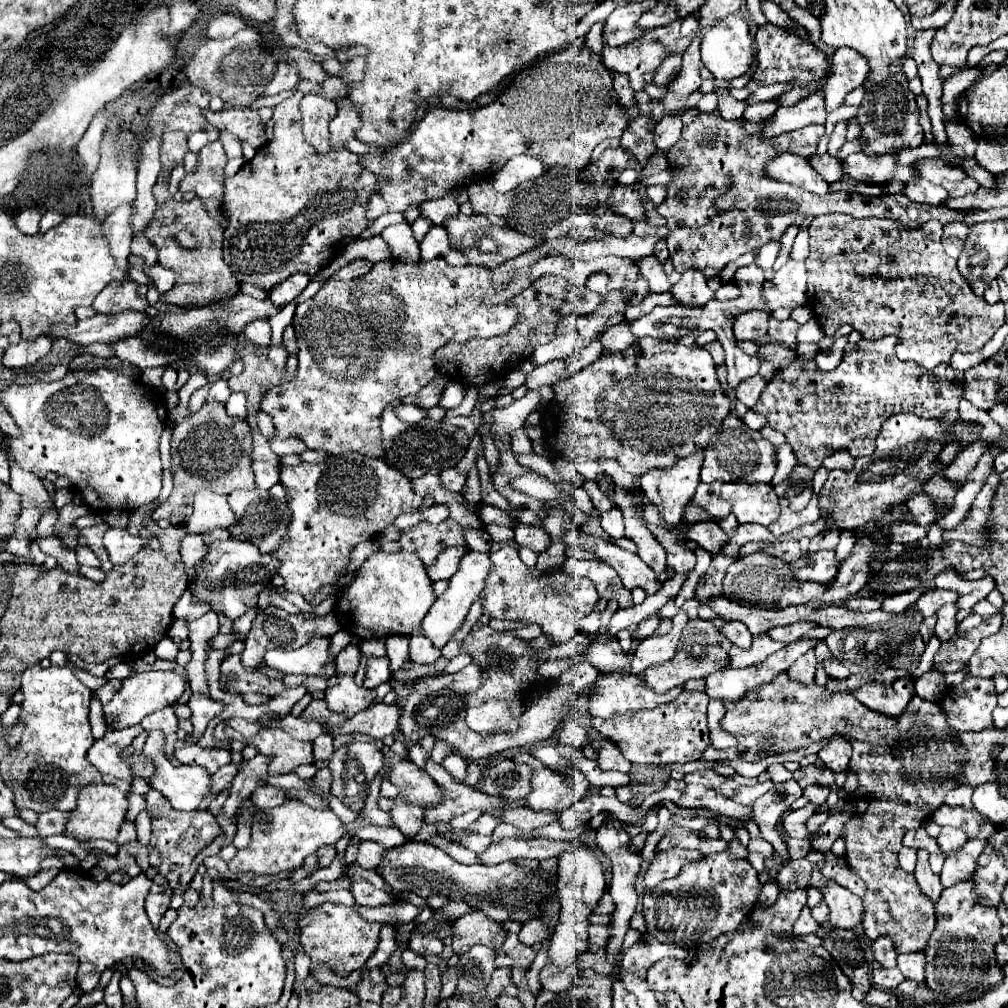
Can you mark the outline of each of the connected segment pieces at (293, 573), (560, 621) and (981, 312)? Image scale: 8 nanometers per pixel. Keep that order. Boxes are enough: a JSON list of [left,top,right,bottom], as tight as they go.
[[270,451,424,601],[482,545,598,645],[808,213,1006,369]]

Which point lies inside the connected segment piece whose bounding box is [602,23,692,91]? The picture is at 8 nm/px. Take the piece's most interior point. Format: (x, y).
(639, 59)

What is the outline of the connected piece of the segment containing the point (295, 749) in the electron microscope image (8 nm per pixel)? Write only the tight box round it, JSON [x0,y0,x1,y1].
[224,725,314,775]

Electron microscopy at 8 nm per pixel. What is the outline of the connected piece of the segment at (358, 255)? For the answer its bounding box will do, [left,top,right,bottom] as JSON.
[316,236,392,281]

